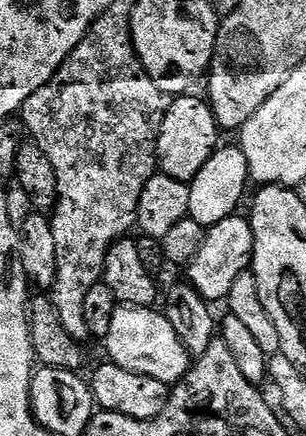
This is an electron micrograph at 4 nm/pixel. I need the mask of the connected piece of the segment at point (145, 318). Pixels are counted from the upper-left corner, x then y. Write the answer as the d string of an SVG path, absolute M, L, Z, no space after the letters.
M119 305L112 313L112 325L104 340L109 362L128 369L128 373L140 373L144 377L156 377L167 385L179 383L190 369L192 356L176 337L172 321L154 307L127 307Z

